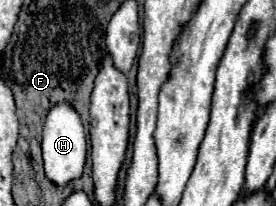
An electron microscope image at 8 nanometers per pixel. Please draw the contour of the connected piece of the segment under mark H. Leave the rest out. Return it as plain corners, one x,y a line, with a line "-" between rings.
58,102
52,106
52,110
46,116
44,122
44,132
42,132
42,156
44,156
44,170
46,176
56,184
56,186
66,186
70,180
80,178
86,162
86,136
84,136
84,126
76,110
68,106
68,102

